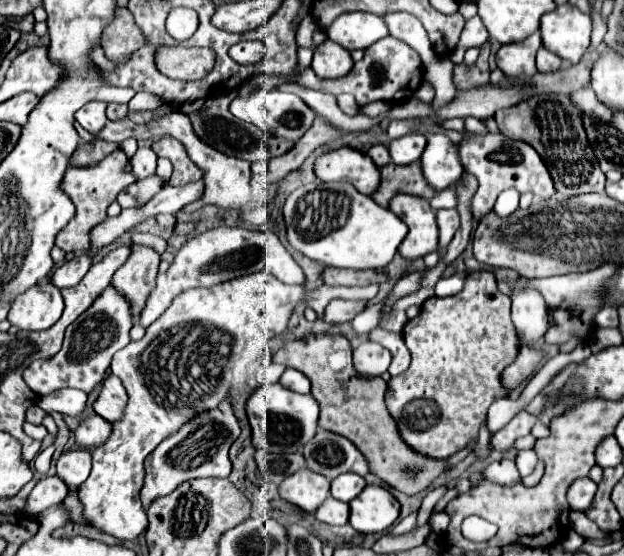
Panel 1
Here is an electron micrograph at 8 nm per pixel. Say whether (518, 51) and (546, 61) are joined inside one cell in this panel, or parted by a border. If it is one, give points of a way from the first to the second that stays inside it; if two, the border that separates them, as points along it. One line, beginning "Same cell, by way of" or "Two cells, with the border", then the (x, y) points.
Two cells, with the border (538, 73), (536, 67), (536, 55), (539, 51), (539, 48), (542, 45)

